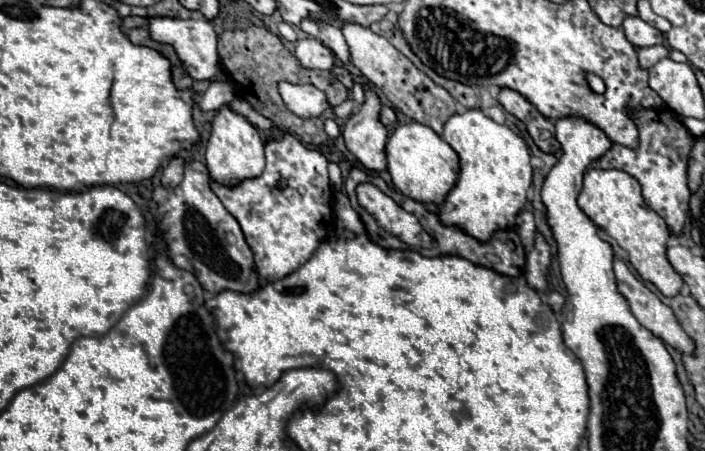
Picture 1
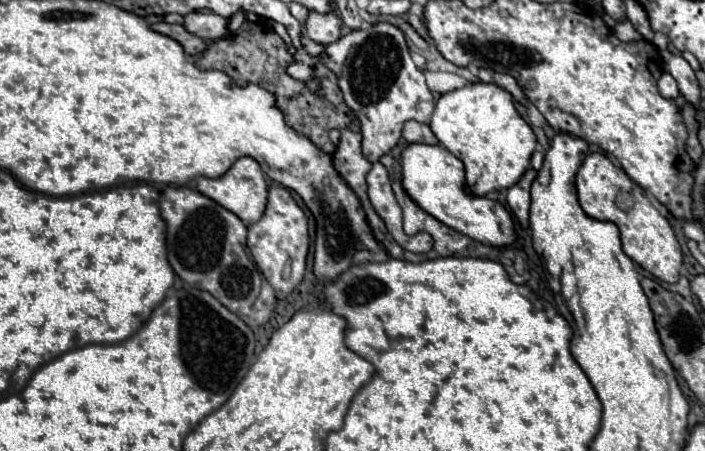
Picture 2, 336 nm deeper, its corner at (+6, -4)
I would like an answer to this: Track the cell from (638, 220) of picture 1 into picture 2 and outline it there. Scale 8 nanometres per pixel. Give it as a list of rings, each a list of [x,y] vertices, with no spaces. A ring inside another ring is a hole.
[[[590,153],[582,163],[582,171],[578,169],[576,173],[576,189],[580,207],[584,209],[586,215],[598,221],[612,221],[618,225],[622,249],[632,261],[636,261],[642,269],[650,271],[660,281],[666,283],[678,281],[682,267],[682,247],[668,219],[660,215],[660,211],[652,205],[652,201],[638,183],[634,183],[604,153]]]

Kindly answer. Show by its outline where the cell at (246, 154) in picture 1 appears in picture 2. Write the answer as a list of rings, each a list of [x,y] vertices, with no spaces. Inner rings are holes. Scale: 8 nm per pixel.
[[[240,157],[222,177],[218,179],[204,179],[200,177],[198,179],[198,185],[196,189],[214,199],[216,203],[220,203],[222,207],[226,207],[228,211],[232,211],[234,215],[238,215],[244,223],[254,223],[262,217],[264,213],[264,207],[266,207],[266,197],[268,197],[268,183],[264,179],[264,173],[260,169],[260,165],[252,159],[252,157]]]

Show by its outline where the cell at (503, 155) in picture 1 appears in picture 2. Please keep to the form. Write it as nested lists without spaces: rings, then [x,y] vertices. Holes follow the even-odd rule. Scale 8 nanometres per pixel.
[[[472,83],[442,95],[436,103],[430,129],[440,145],[460,157],[466,167],[466,185],[476,197],[516,185],[528,171],[536,147],[536,135],[518,115],[514,99],[494,83]]]

